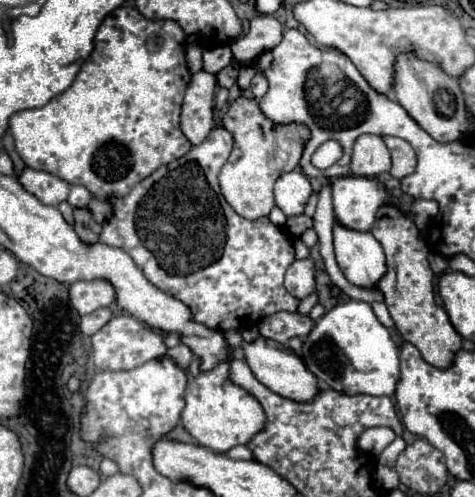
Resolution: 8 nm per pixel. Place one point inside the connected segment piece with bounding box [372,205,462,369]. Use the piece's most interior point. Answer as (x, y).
(407, 286)

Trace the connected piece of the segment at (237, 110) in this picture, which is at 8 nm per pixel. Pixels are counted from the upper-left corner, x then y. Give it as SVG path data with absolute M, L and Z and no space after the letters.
M244 95L230 103L222 123L226 131L234 135L232 155L228 157L226 165L218 175L222 195L230 203L230 207L244 219L266 217L274 207L272 187L276 179L298 167L300 155L310 141L310 131L302 123L274 123L266 119L266 115L262 115L260 111L258 101Z

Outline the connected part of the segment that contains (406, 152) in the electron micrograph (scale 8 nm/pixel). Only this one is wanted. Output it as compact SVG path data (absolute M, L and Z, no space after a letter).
M384 137L384 143L392 155L390 175L396 179L412 175L416 169L416 153L410 147L410 143L400 137Z

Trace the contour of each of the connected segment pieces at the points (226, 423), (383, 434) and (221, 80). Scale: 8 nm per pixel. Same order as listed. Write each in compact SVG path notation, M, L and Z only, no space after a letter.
M228 363L218 365L218 369L210 373L200 373L196 379L192 379L186 387L184 395L184 409L180 415L182 427L204 447L226 453L230 447L248 443L266 421L266 415L260 407L260 403L246 393L242 387L232 385L228 381Z
M372 427L366 429L360 439L358 439L358 447L370 455L380 455L392 441L396 439L394 431L390 427Z
M232 63L232 65L224 67L216 77L218 77L218 85L220 87L230 89L236 83L236 77L238 77L238 63Z

